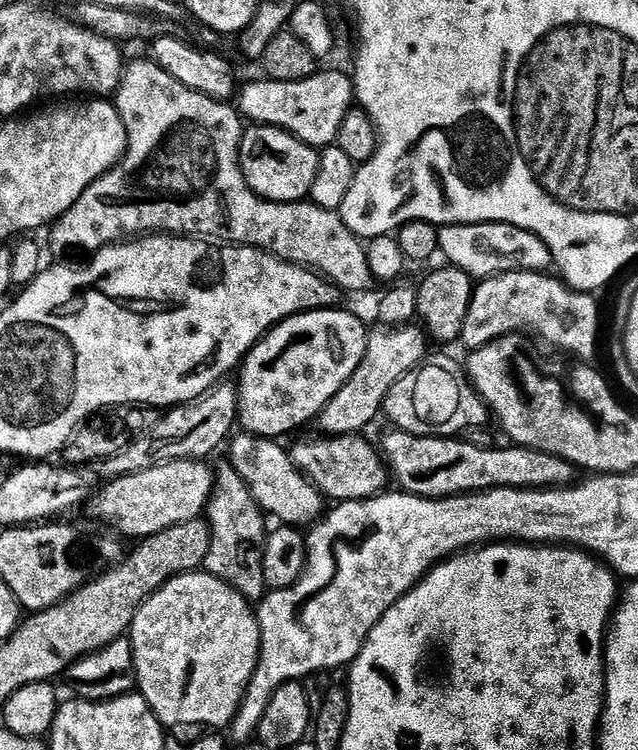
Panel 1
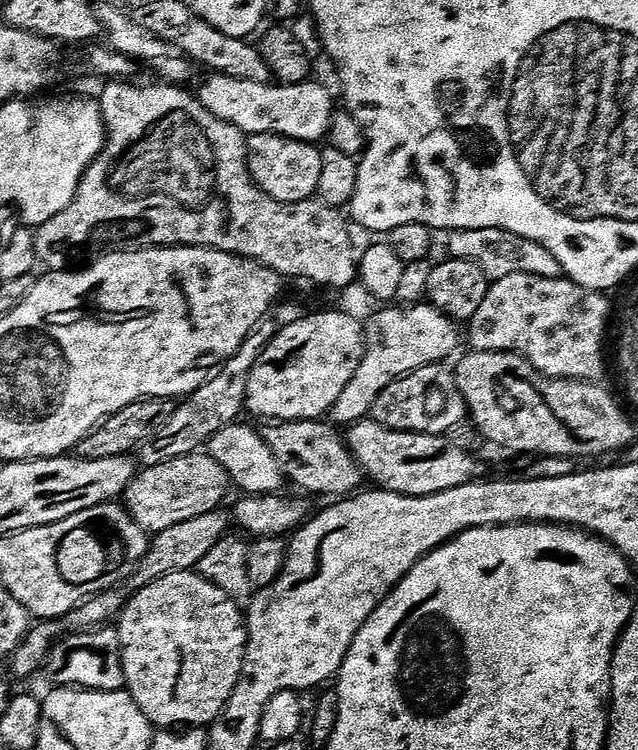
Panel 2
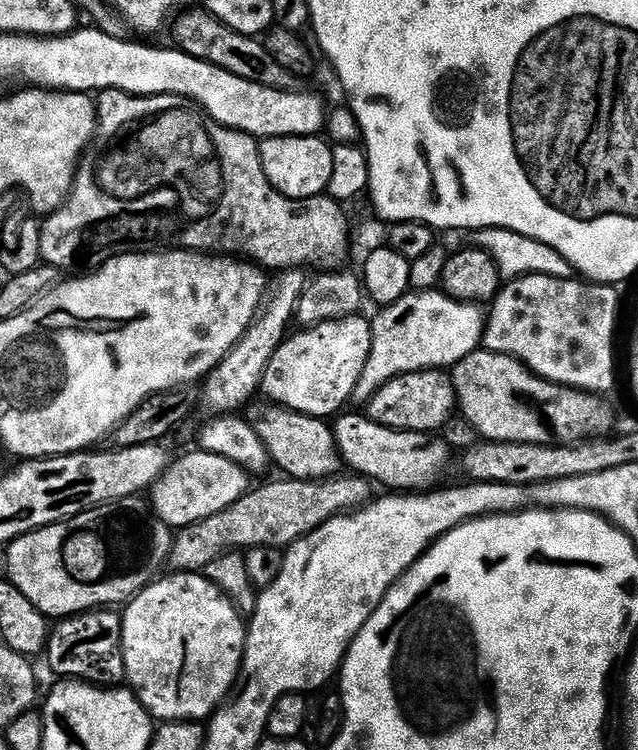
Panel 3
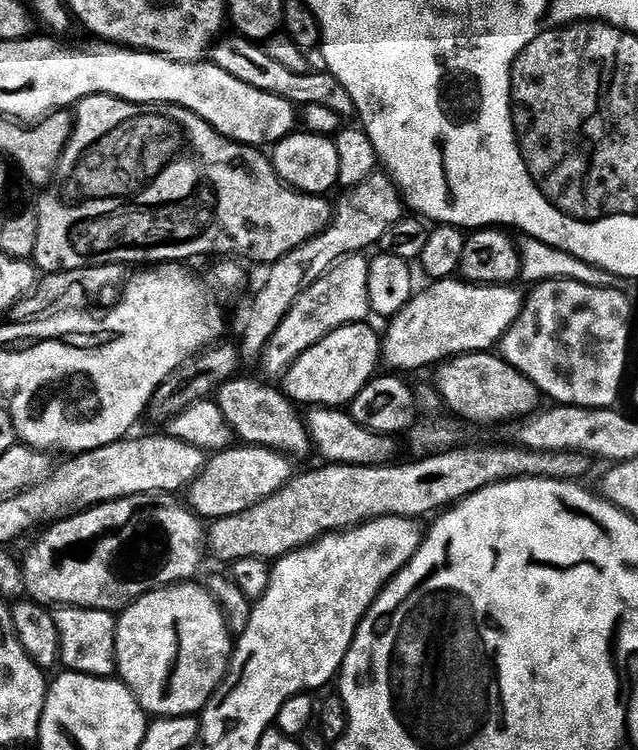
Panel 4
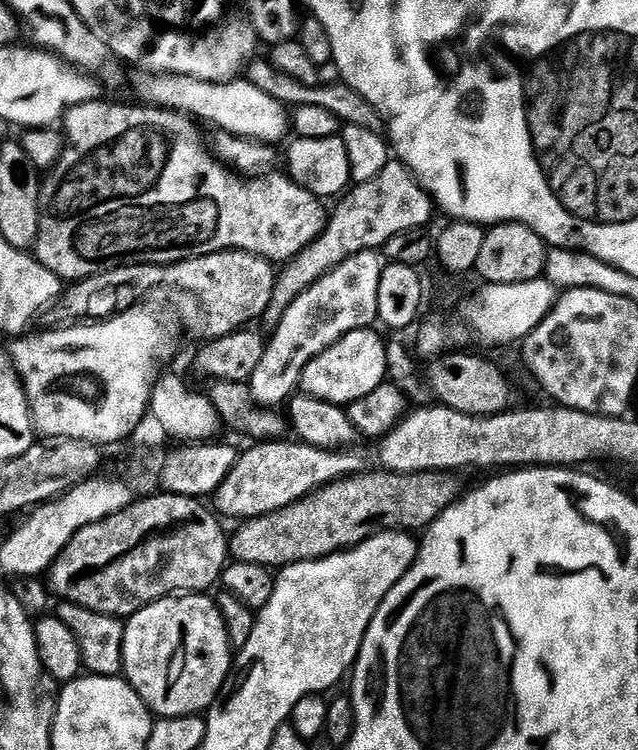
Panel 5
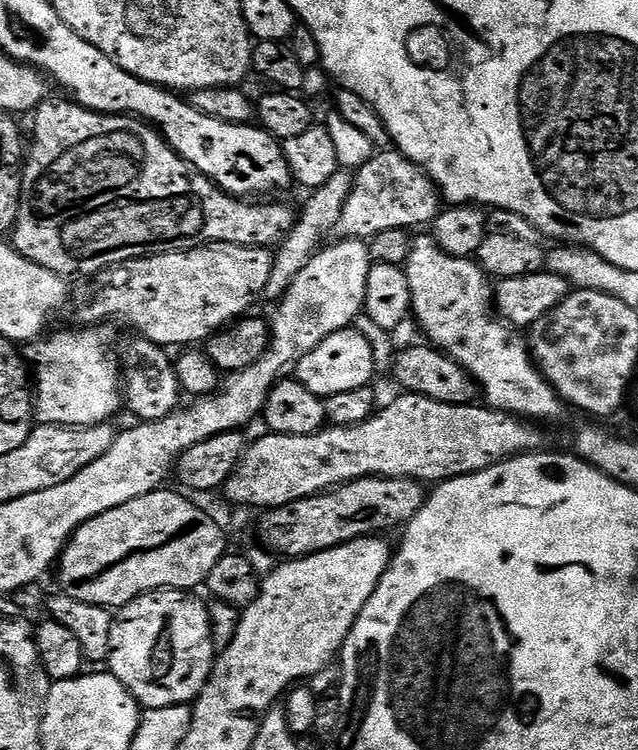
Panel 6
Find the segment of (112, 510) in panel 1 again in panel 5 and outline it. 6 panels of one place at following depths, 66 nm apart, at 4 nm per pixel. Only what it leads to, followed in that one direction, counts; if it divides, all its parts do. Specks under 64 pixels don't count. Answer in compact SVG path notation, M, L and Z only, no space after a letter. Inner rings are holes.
M284 439L253 443L253 448L237 455L232 469L214 489L214 508L221 517L261 516L284 504L290 504L293 500L299 500L302 496L308 496L313 489L320 488L331 480L339 480L340 477L350 476L353 472L363 472L369 467L367 458L360 452L316 448L313 444L303 442L291 444Z

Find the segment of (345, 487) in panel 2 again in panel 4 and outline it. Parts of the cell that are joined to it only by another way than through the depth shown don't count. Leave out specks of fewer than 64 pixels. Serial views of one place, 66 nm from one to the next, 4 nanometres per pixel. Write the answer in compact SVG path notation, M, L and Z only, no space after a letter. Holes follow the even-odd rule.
M240 377L223 381L214 398L233 433L247 445L270 447L288 456L295 456L296 453L304 456L309 450L311 452L314 443L307 425L303 417L296 414L297 407L287 395L281 389Z

